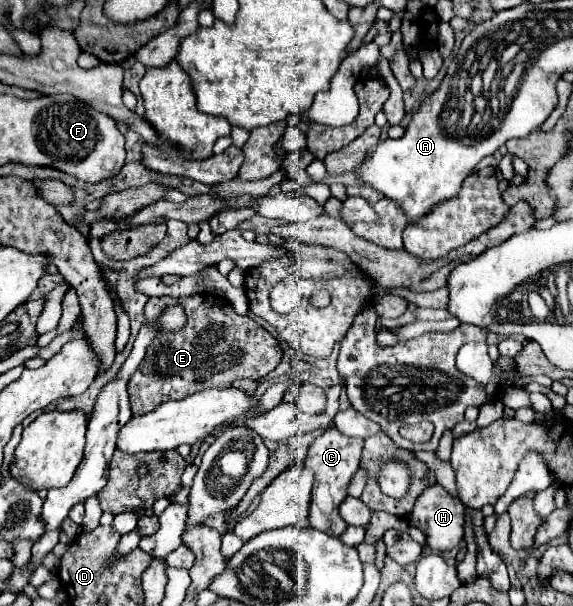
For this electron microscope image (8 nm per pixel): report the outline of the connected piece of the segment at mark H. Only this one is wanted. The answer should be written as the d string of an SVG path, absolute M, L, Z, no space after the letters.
M434 484L426 488L414 502L412 512L408 514L408 520L412 526L424 532L426 546L434 552L448 552L460 544L464 538L464 522L466 522L466 506L460 504L454 496L450 496L440 484Z

